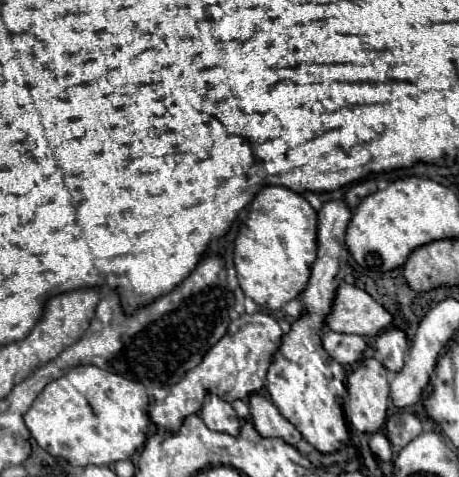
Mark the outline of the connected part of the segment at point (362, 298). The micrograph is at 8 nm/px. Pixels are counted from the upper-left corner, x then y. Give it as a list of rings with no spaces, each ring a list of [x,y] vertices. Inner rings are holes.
[[[340,284],[326,324],[334,332],[376,336],[392,326],[392,314],[364,290]]]

